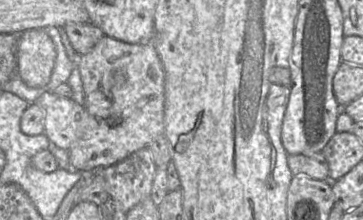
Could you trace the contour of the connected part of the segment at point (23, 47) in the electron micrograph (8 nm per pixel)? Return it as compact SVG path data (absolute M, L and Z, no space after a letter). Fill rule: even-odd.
M32 29L18 36L17 74L30 88L42 88L51 79L56 48L44 29Z

